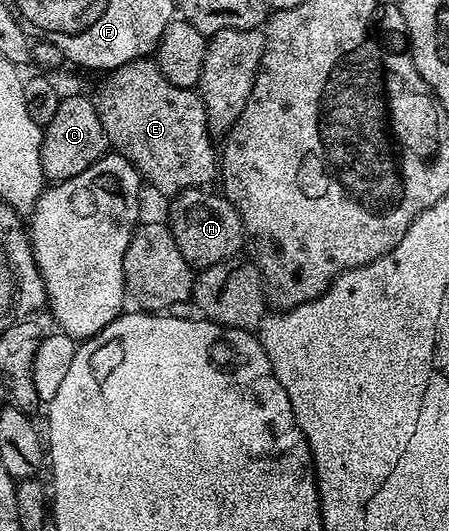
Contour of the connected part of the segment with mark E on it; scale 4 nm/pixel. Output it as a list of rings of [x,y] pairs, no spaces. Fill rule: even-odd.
[[[146,57],[143,59],[136,59],[131,61],[127,65],[119,65],[115,70],[108,72],[104,76],[105,79],[101,83],[101,88],[98,89],[97,95],[95,94],[95,102],[97,104],[97,112],[99,113],[99,121],[103,125],[103,133],[109,138],[110,148],[116,154],[123,156],[127,161],[131,161],[131,165],[138,173],[141,174],[142,180],[146,184],[149,183],[153,187],[158,187],[161,191],[170,191],[170,193],[176,193],[178,191],[186,191],[192,187],[205,187],[212,179],[216,180],[219,175],[219,151],[215,146],[213,148],[214,136],[211,134],[211,128],[209,125],[209,118],[205,112],[205,106],[201,100],[200,94],[196,90],[180,87],[179,85],[171,85],[171,81],[167,81],[167,77],[163,77],[163,73],[157,67],[156,62],[152,58]]]

